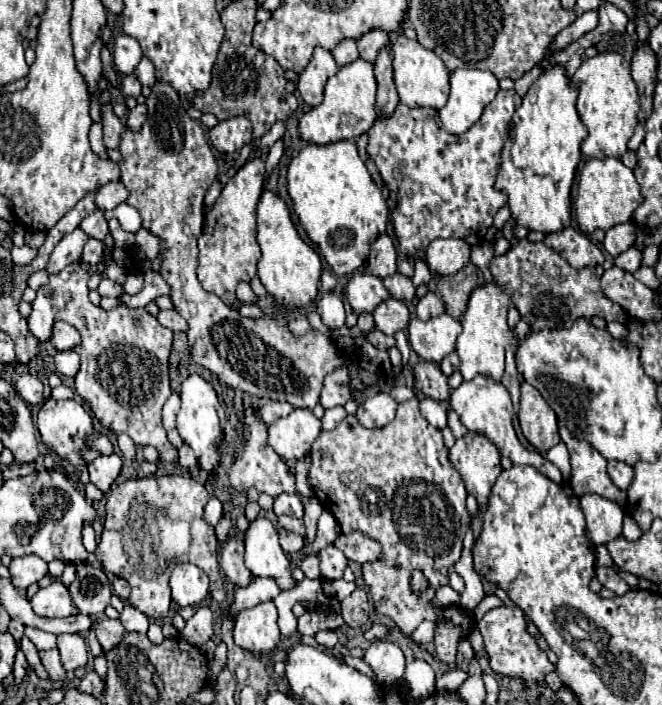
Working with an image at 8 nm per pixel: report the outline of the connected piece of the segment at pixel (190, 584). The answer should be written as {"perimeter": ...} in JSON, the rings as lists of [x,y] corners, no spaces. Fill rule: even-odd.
{"perimeter":[[[178,563],[170,575],[172,599],[180,605],[200,605],[208,595],[208,575],[192,563]]]}

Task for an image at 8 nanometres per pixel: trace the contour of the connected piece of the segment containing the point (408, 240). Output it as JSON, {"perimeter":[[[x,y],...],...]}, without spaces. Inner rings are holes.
{"perimeter":[[[514,89],[498,91],[496,99],[484,109],[480,121],[462,135],[452,135],[444,131],[444,127],[440,127],[438,111],[430,107],[410,109],[402,103],[390,117],[380,119],[370,127],[366,151],[376,163],[384,183],[388,185],[388,191],[394,193],[392,199],[396,207],[392,209],[392,225],[398,247],[404,255],[408,255],[410,259],[424,259],[426,247],[438,237],[456,237],[466,239],[468,243],[482,243],[486,239],[488,227],[492,225],[496,211],[508,201],[502,191],[494,189],[494,181],[500,169],[500,153],[504,147],[504,139],[510,131],[510,121],[520,103],[522,99]]]}

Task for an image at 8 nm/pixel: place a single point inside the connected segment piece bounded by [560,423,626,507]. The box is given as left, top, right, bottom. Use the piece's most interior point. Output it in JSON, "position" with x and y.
{"position":[589,475]}

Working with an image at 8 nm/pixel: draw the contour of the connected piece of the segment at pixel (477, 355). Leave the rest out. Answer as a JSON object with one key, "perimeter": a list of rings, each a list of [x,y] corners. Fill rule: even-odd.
{"perimeter":[[[482,285],[472,291],[468,309],[460,319],[464,331],[456,343],[456,353],[460,357],[460,373],[464,381],[474,379],[476,375],[486,375],[500,383],[505,371],[506,345],[518,344],[516,334],[510,331],[506,323],[506,313],[510,305],[512,303],[500,285]]]}

